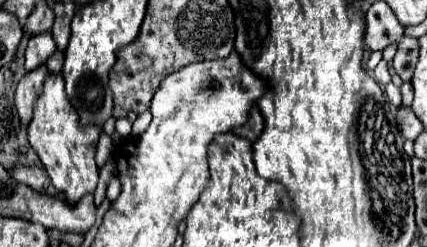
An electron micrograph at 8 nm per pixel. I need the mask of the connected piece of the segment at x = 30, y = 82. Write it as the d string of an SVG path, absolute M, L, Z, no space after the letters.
M42 64L36 70L26 72L26 76L20 80L20 84L16 88L16 110L24 124L28 124L32 120L34 102L42 94L46 74L48 74L48 68L46 68L46 64Z

